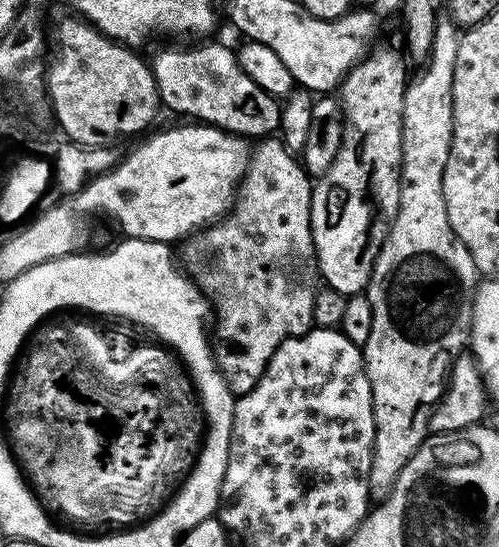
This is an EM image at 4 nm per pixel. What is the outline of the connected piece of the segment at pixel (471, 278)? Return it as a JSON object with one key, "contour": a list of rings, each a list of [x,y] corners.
{"contour":[[[437,18],[434,23],[432,33],[432,47],[428,51],[428,57],[423,64],[424,67],[416,76],[411,76],[410,82],[404,88],[404,108],[402,109],[402,161],[400,162],[400,208],[394,217],[391,227],[388,228],[388,236],[384,238],[384,243],[380,246],[378,257],[372,266],[372,276],[366,288],[366,296],[373,311],[373,320],[370,321],[369,339],[362,346],[364,352],[364,368],[370,381],[370,393],[372,394],[372,404],[374,405],[374,453],[372,454],[372,468],[368,478],[368,493],[373,500],[383,501],[394,489],[402,469],[414,457],[414,453],[428,438],[428,422],[432,416],[431,410],[440,402],[440,396],[444,394],[446,380],[449,371],[452,370],[452,363],[469,346],[470,332],[472,330],[472,300],[474,292],[478,286],[478,272],[466,245],[462,245],[460,238],[454,233],[450,221],[446,217],[446,201],[444,200],[444,190],[442,181],[444,180],[444,170],[446,161],[450,157],[452,148],[452,138],[454,137],[454,97],[452,96],[452,85],[454,83],[454,61],[458,55],[458,34],[457,24],[451,18]]]}

